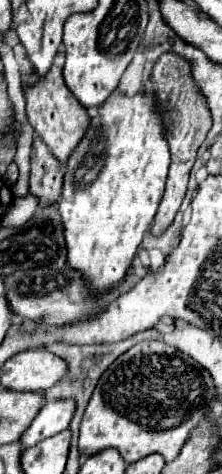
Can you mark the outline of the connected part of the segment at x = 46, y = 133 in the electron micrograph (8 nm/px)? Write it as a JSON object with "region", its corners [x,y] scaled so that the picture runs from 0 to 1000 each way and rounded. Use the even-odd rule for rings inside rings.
{"region":[[[275,101],[221,156],[203,165],[176,165],[158,181],[122,186],[122,253],[158,270],[158,283],[221,308],[230,325],[275,342],[275,350],[302,346],[320,321],[347,312],[347,304],[383,287],[410,257],[392,232],[329,207],[329,198],[311,198],[311,186],[284,173],[284,160],[275,160],[284,122],[293,122],[293,110]]]}

